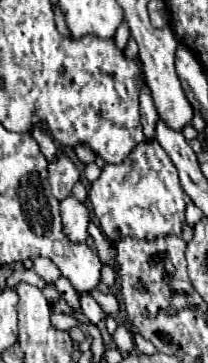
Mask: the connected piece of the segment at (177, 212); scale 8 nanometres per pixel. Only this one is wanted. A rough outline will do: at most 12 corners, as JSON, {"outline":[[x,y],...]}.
{"outline":[[155,139],[89,189],[111,239],[181,235],[191,201]]}

